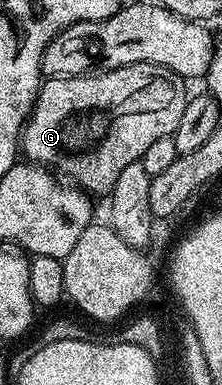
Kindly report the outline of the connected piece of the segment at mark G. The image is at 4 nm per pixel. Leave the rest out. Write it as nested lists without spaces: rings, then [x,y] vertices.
[[[155,63],[124,65],[120,69],[100,71],[93,75],[68,75],[65,77],[47,78],[43,82],[41,90],[38,91],[34,107],[30,110],[30,118],[26,120],[26,126],[22,129],[22,138],[20,140],[21,154],[29,162],[37,163],[39,167],[53,169],[59,176],[67,175],[67,177],[62,177],[65,177],[73,186],[89,193],[91,196],[109,196],[111,189],[116,185],[116,177],[120,177],[120,169],[139,162],[142,154],[148,149],[148,145],[160,141],[160,137],[173,135],[176,128],[178,128],[180,125],[180,117],[184,117],[184,109],[186,108],[186,100],[188,98],[188,92],[186,92],[185,86],[187,87],[187,84],[181,75],[177,75],[176,72],[170,71],[168,68],[161,67]]]

